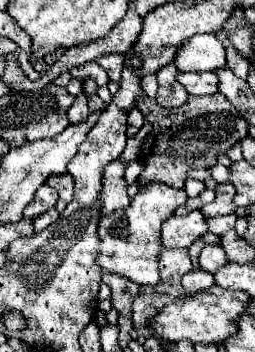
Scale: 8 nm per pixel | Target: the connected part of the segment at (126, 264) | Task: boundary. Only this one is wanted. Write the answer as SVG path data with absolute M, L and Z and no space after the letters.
M148 183L128 205L128 209L116 211L112 215L106 215L100 219L98 225L98 237L102 241L98 265L104 271L124 275L138 285L154 285L160 279L158 271L158 255L162 251L160 241L160 229L166 219L174 215L178 207L186 203L188 195L184 189L170 187L166 183Z

